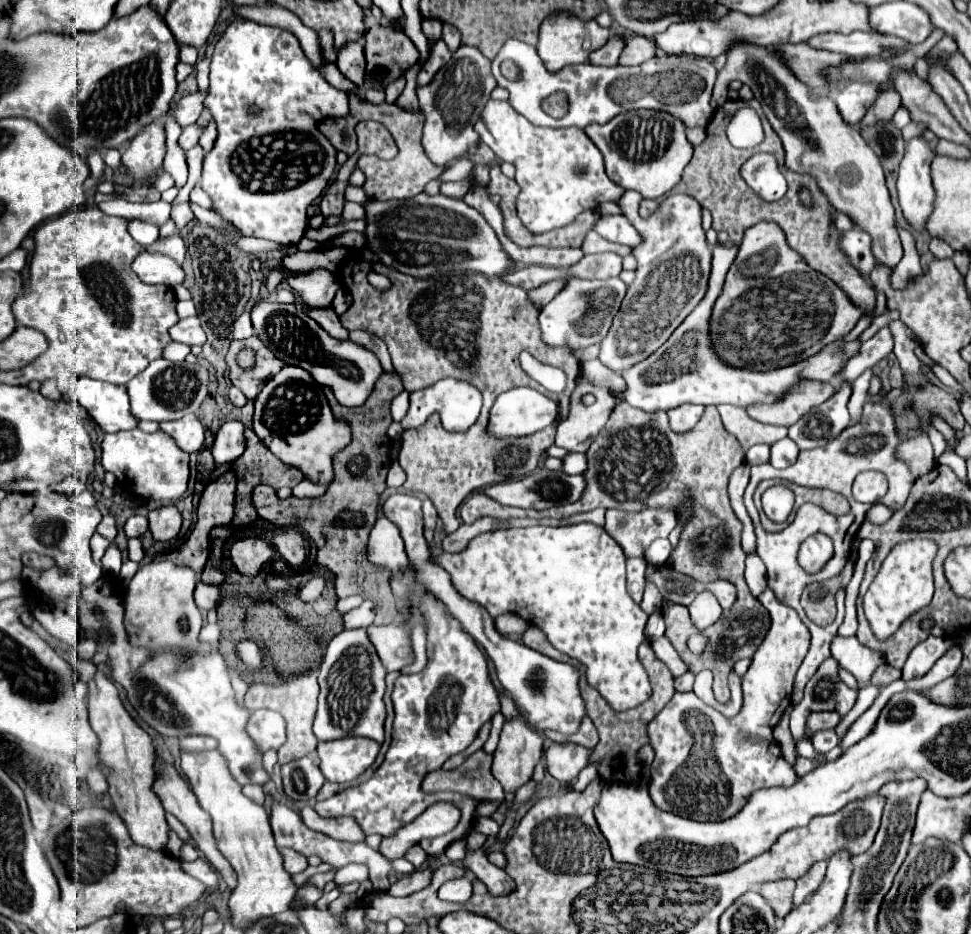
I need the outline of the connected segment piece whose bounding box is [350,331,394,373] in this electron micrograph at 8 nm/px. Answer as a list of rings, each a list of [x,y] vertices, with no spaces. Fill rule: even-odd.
[[[352,331],[352,333],[350,333],[350,339],[352,339],[352,343],[356,343],[356,345],[368,349],[368,351],[372,351],[372,353],[378,357],[378,361],[380,361],[380,365],[382,365],[382,369],[384,369],[386,373],[394,373],[394,365],[392,365],[392,361],[390,361],[388,349],[386,349],[386,345],[382,343],[382,339],[374,337],[374,335],[368,335],[368,333],[364,333],[364,331]]]

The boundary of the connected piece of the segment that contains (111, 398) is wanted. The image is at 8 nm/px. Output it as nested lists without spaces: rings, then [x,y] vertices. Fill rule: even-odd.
[[[81,377],[80,401],[86,401],[86,411],[100,425],[104,433],[116,433],[134,429],[138,421],[130,415],[130,403],[126,387]]]

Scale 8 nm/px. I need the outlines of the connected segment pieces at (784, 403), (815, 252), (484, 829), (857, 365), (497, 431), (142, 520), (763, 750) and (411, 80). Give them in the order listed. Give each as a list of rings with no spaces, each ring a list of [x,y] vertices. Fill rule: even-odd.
[[[800,379],[784,399],[772,403],[772,405],[752,405],[746,407],[748,417],[768,423],[768,425],[780,425],[780,427],[792,427],[798,423],[812,407],[818,407],[820,403],[828,401],[836,393],[832,383],[816,383],[814,379]]]
[[[766,119],[762,123],[764,123],[766,139],[758,149],[752,149],[752,151],[732,147],[728,143],[724,131],[720,131],[720,135],[716,135],[716,137],[706,137],[700,145],[694,147],[694,157],[688,163],[688,167],[684,169],[682,181],[674,187],[674,191],[676,193],[686,193],[686,195],[694,197],[702,207],[710,209],[710,213],[714,217],[712,227],[716,231],[728,231],[732,243],[740,243],[744,231],[748,227],[756,225],[758,221],[774,221],[774,223],[778,223],[786,233],[788,245],[792,249],[796,249],[806,259],[806,263],[810,267],[814,267],[816,271],[820,271],[820,273],[828,275],[832,281],[836,281],[838,287],[848,293],[852,303],[860,305],[866,313],[870,313],[874,309],[876,295],[874,295],[872,287],[868,285],[868,281],[864,281],[864,277],[856,271],[856,267],[852,267],[852,263],[848,263],[848,255],[844,255],[844,251],[840,251],[840,235],[842,235],[842,231],[830,231],[830,227],[834,225],[836,209],[828,203],[828,197],[822,191],[818,195],[814,195],[814,199],[816,199],[814,209],[806,209],[804,205],[800,205],[798,189],[800,189],[800,185],[808,185],[812,189],[812,185],[810,185],[812,179],[810,179],[810,175],[800,175],[800,173],[788,171],[788,167],[784,165],[784,149],[782,149],[780,137],[774,133],[774,129],[770,127],[770,123]],[[756,151],[770,151],[778,159],[780,169],[784,171],[784,177],[788,181],[788,191],[780,201],[764,201],[764,199],[760,199],[744,183],[744,179],[740,175],[742,163],[746,163],[746,159]]]
[[[480,817],[478,823],[474,823],[474,829],[490,837],[490,835],[496,835],[500,831],[500,825],[492,817]]]
[[[880,329],[872,339],[862,345],[862,351],[846,363],[846,367],[842,369],[842,379],[852,383],[864,369],[874,367],[880,359],[892,357],[892,347],[894,339],[891,331]]]
[[[518,387],[518,389],[510,389],[506,393],[502,393],[492,411],[490,411],[490,425],[488,425],[488,431],[496,437],[520,437],[520,435],[530,435],[530,433],[536,433],[540,431],[542,427],[546,425],[552,425],[558,418],[558,405],[534,391],[534,389],[528,389],[528,387]]]
[[[132,515],[126,525],[124,525],[124,533],[128,539],[132,537],[142,537],[148,531],[148,519],[142,515]]]
[[[770,587],[758,595],[758,601],[768,609],[772,625],[742,677],[744,707],[740,715],[728,719],[694,693],[676,691],[648,725],[650,745],[656,751],[650,797],[662,811],[694,821],[724,821],[740,813],[752,791],[796,783],[796,775],[786,775],[790,765],[784,761],[772,731],[790,705],[794,675],[808,653],[810,633],[792,607],[774,599]]]
[[[414,65],[405,73],[406,85],[395,104],[409,110],[419,110],[418,98],[416,95],[416,77],[420,70],[419,65]]]

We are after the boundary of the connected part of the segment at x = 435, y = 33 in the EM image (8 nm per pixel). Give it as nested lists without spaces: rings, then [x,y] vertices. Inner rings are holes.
[[[424,19],[422,21],[422,31],[428,37],[428,41],[434,41],[442,33],[442,23],[438,19]]]

